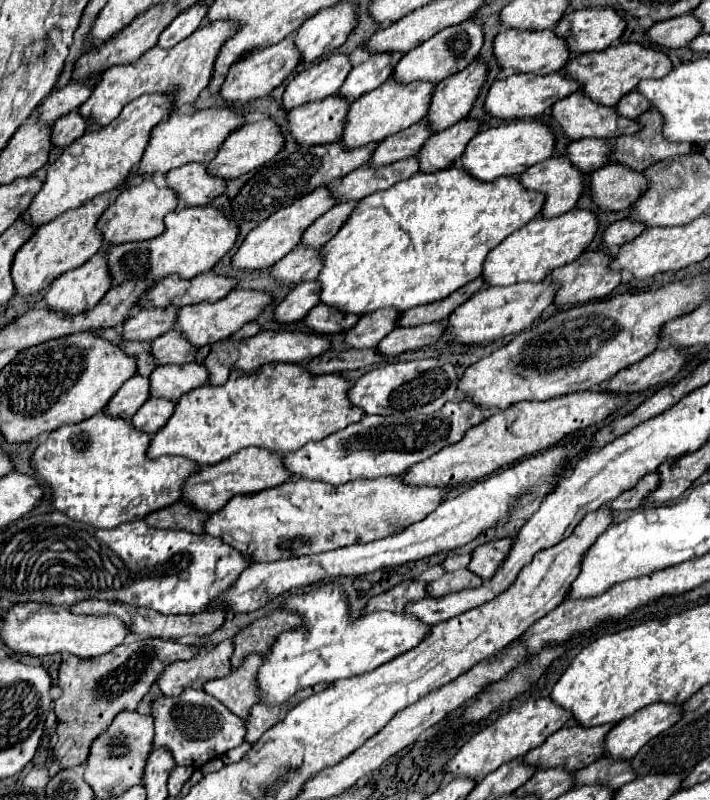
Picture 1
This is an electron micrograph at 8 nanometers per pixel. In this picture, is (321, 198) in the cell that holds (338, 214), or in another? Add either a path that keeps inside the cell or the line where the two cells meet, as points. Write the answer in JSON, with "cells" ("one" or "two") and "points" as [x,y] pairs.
{"cells":"two","points":[[301,244],[301,238],[304,236],[305,230],[317,218],[322,217],[324,213],[327,213],[334,205],[337,205],[337,202]]}

